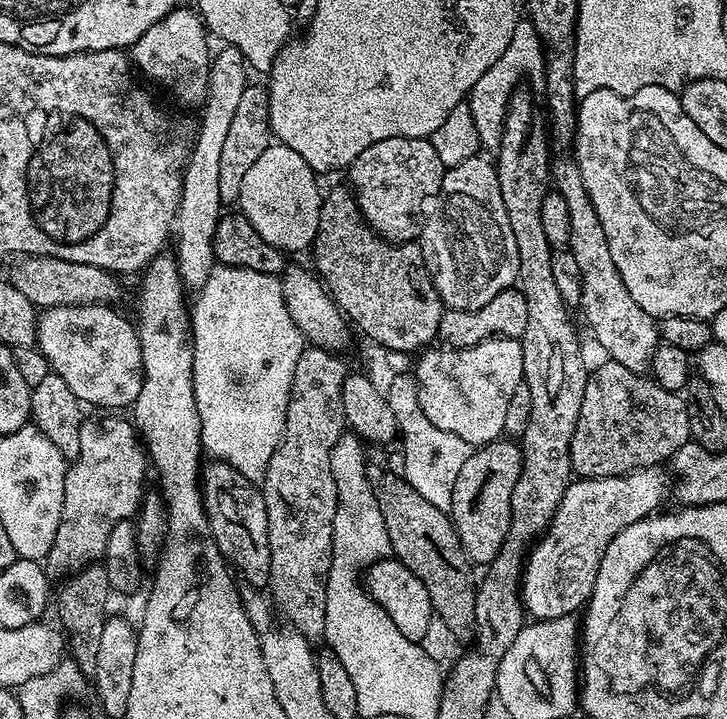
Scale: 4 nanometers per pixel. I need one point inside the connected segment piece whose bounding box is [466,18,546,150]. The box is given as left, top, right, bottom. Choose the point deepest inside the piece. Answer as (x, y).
(487, 101)

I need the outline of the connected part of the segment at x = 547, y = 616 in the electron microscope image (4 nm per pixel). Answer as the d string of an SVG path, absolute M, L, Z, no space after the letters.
M657 466L625 476L578 478L569 483L547 531L525 559L521 600L531 619L543 621L575 615L587 605L610 542L627 526L653 515L669 496L672 481L664 470Z

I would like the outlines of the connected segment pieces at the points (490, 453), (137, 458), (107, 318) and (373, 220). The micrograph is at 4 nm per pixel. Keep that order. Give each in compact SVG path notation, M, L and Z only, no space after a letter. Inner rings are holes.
M501 438L473 451L459 471L450 517L460 539L460 548L473 565L492 564L498 550L502 550L502 542L506 542L512 509L510 498L514 498L514 486L518 486L523 457L521 445L515 439Z
M104 414L101 420L85 419L80 425L80 450L75 453L76 460L67 465L64 474L64 509L54 540L52 551L46 557L46 564L53 573L68 572L75 574L89 564L105 559L108 543L113 532L121 527L123 520L137 515L146 495L144 489L144 471L149 471L150 464L146 459L146 449L135 427L127 419L119 420L119 415Z
M75 304L45 308L36 321L36 348L48 360L49 369L80 401L81 405L93 404L100 410L131 409L142 394L144 367L142 366L142 346L137 336L138 328L115 307L107 304ZM120 348L128 348L132 357L128 360L128 376L112 368L99 376L92 367L95 364L108 364L120 356ZM84 364L88 369L84 369Z
M399 136L366 146L366 150L362 150L346 169L346 176L352 183L351 195L355 196L369 228L389 244L406 244L419 237L422 224L419 219L416 221L416 215L424 203L427 205L440 195L445 171L431 139Z

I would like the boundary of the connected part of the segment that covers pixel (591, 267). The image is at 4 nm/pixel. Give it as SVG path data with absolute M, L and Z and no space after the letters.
M568 155L561 160L553 159L551 166L551 183L555 191L566 198L566 207L570 210L567 251L574 254L578 261L578 274L582 274L579 307L584 308L584 320L607 359L626 366L632 372L643 373L651 365L658 343L657 321L646 314L646 310L642 310L634 298L630 298L630 290L626 290L626 282L622 282L618 266L614 266L614 254L610 254L610 242L606 242L606 230L602 230L602 222L598 222L594 202L590 202L590 194L582 182L579 164Z

